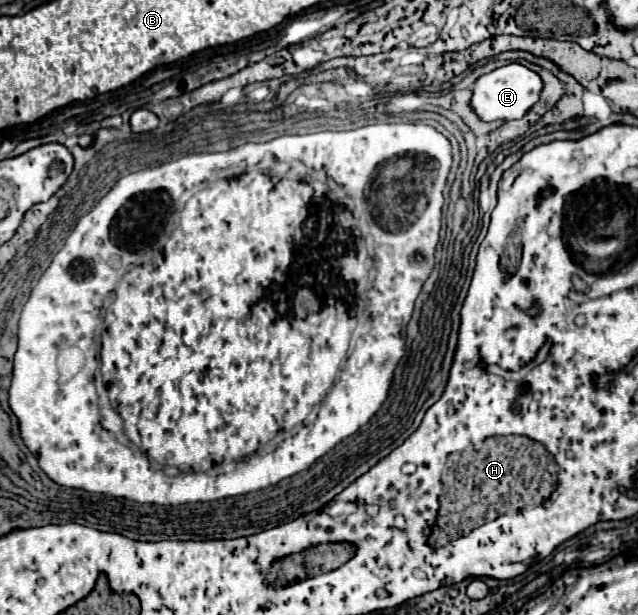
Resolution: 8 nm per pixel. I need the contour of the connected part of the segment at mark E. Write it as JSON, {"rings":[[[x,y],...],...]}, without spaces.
{"rings":[[[508,63],[476,79],[476,83],[472,85],[470,107],[474,109],[478,119],[486,123],[514,121],[514,119],[522,119],[538,103],[542,89],[544,89],[544,81],[536,71],[528,69],[522,63]]]}

